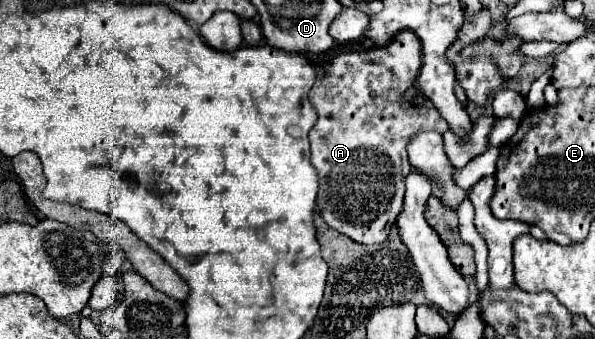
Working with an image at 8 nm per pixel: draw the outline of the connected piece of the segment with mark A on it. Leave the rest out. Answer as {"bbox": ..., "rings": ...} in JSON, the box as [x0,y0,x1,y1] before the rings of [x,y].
{"bbox":[308,32,448,244],"rings":[[[402,32],[388,46],[360,50],[368,54],[344,52],[330,62],[326,74],[318,76],[308,98],[318,114],[316,126],[310,130],[310,162],[318,172],[320,190],[318,206],[328,226],[346,234],[360,244],[382,244],[388,238],[390,226],[402,210],[404,180],[412,166],[408,164],[408,144],[412,136],[428,130],[444,134],[448,130],[446,120],[438,110],[424,100],[416,88],[416,76],[420,66],[420,42],[416,34]]]}

